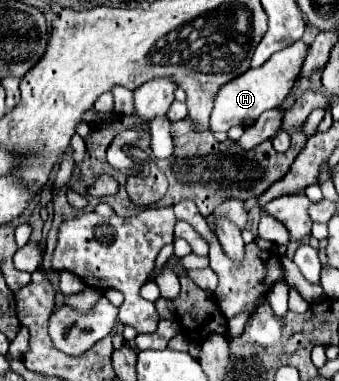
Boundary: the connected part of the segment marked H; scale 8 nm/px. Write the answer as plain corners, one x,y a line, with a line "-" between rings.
299,40
291,48
275,52
275,56
271,56
263,66
251,68
243,76
223,84
213,104
213,132
227,132
231,126
241,126
243,120
257,120
265,110
279,108
279,104
293,88
305,56
307,46

